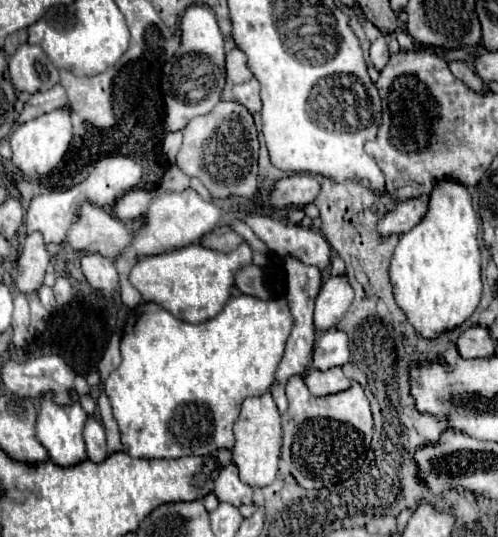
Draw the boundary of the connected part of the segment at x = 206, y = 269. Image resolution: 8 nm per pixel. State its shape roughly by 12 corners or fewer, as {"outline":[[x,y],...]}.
{"outline":[[249,243],[139,259],[143,301],[201,323],[223,309]]}

